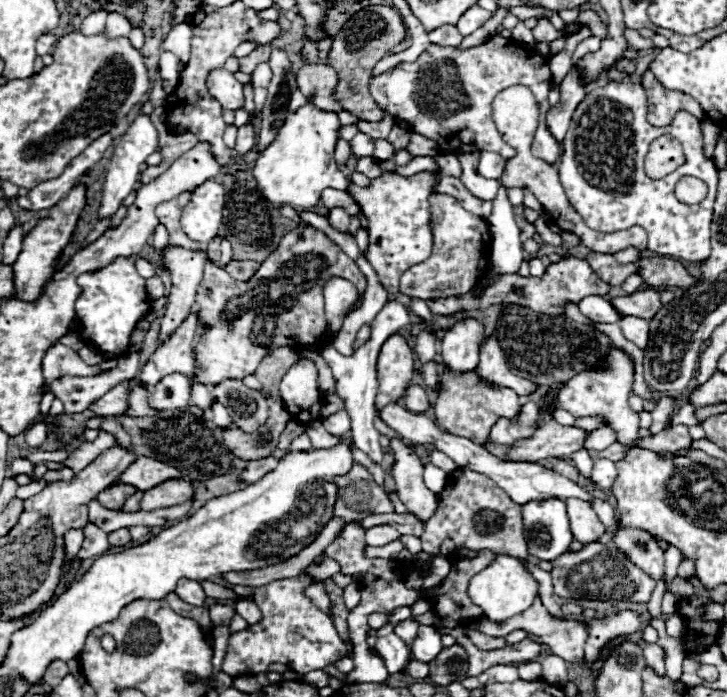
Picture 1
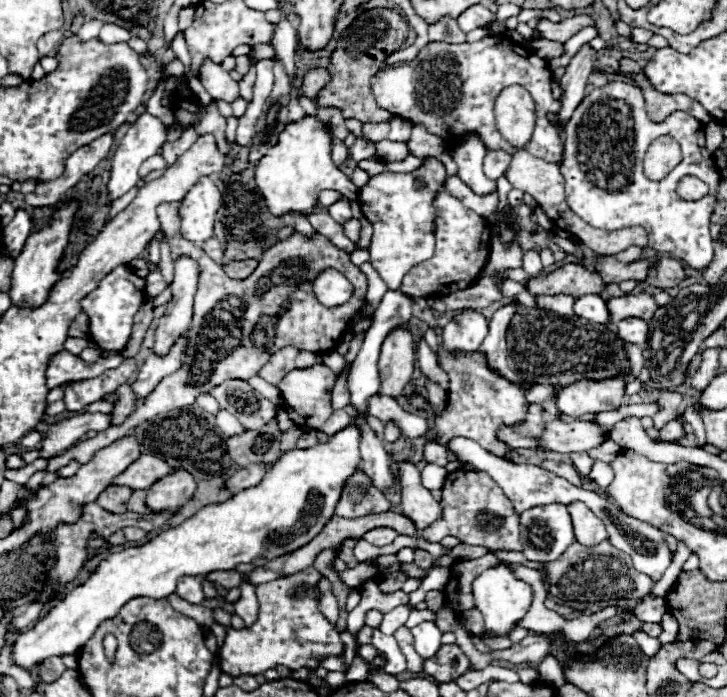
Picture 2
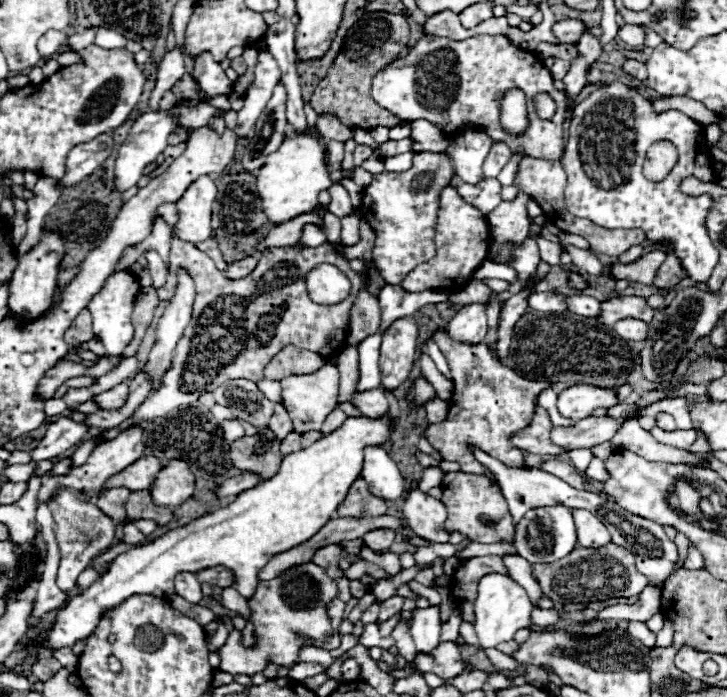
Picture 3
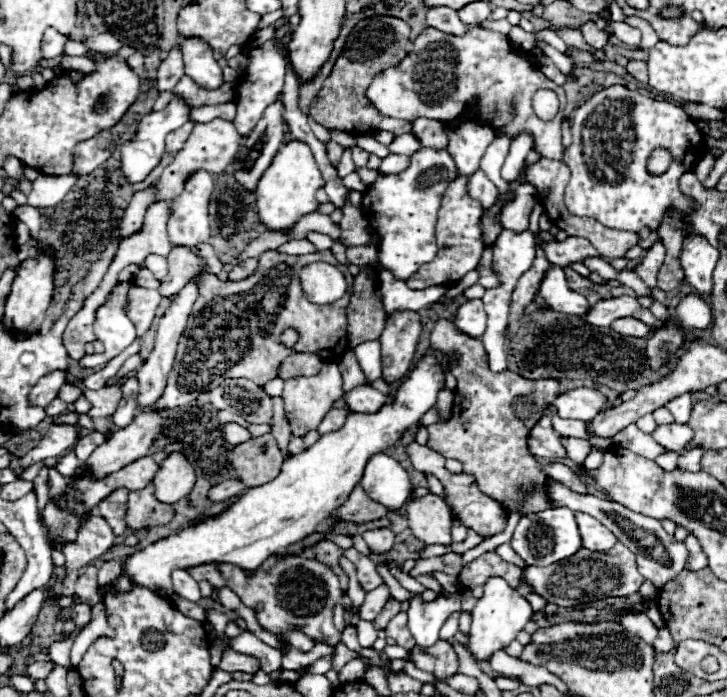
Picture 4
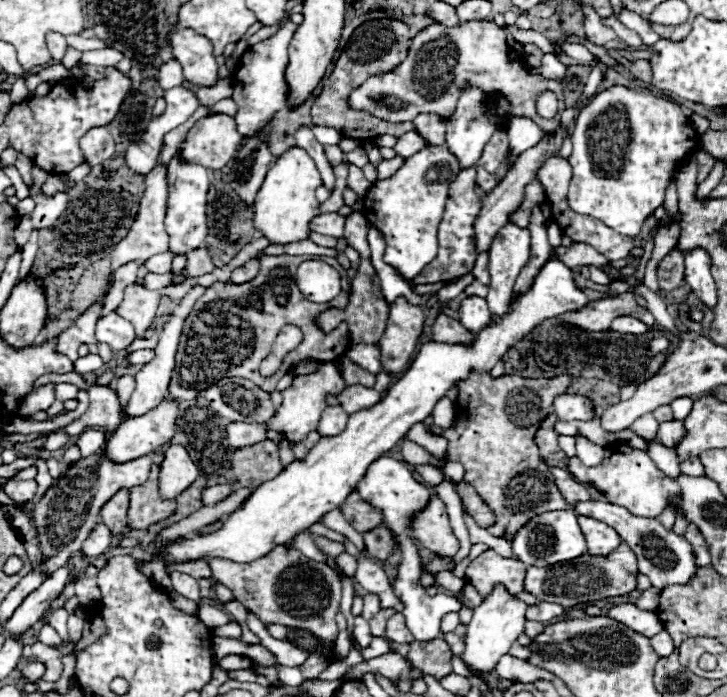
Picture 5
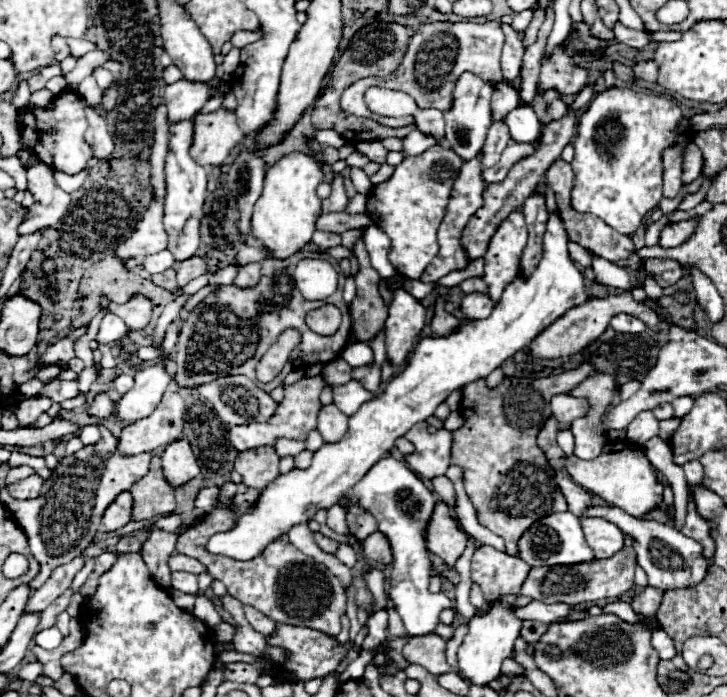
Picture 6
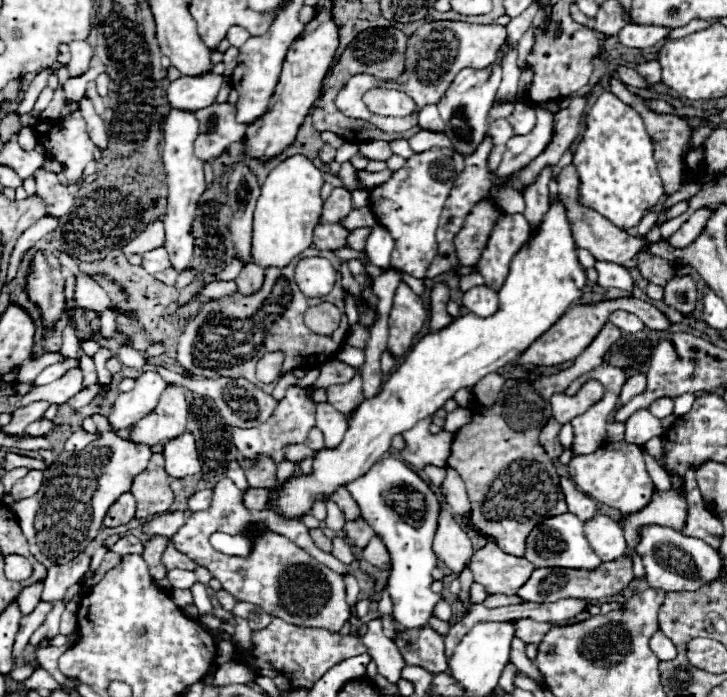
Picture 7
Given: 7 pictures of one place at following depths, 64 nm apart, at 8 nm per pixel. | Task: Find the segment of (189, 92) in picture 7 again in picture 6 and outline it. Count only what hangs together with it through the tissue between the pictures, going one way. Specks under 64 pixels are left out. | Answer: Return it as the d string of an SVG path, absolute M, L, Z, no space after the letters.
M214 78L208 84L200 84L200 82L188 82L188 80L180 80L176 84L166 86L166 108L168 108L168 122L180 122L186 118L192 118L208 100L210 94L208 90L212 86L216 86L218 78Z

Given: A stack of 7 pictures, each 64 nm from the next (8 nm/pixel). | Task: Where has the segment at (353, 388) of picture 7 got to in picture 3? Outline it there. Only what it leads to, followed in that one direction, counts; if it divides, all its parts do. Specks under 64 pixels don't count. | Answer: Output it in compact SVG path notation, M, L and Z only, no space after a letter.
M380 388L362 392L362 394L354 394L352 404L354 404L356 408L360 408L360 410L362 410L366 416L370 416L370 418L380 418L380 416L386 416L386 414L390 412L388 398L384 396L384 392L382 392Z

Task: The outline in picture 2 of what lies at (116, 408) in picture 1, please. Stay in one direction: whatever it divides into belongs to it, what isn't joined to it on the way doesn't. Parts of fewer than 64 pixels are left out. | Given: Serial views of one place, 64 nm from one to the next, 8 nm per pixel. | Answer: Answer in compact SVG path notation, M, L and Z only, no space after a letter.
M116 392L114 394L108 394L104 396L102 400L98 402L92 402L86 406L86 412L102 412L102 414L112 414L114 410L114 402L116 402Z

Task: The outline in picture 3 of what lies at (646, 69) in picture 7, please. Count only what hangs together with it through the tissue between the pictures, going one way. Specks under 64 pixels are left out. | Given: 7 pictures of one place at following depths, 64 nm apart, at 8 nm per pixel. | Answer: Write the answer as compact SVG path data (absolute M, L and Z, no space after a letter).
M626 60L624 62L624 66L622 66L622 70L626 72L626 74L630 74L630 76L634 76L634 78L638 78L638 80L646 80L646 64L644 62L638 62L638 60Z

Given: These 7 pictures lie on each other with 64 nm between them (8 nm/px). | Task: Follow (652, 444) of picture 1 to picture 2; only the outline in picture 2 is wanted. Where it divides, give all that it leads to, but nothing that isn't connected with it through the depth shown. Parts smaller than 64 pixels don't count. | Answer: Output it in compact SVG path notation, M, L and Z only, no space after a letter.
M672 420L672 422L668 422L668 424L660 430L658 442L678 442L678 440L682 440L684 436L686 436L686 430L682 428L682 424L676 422L676 420Z

